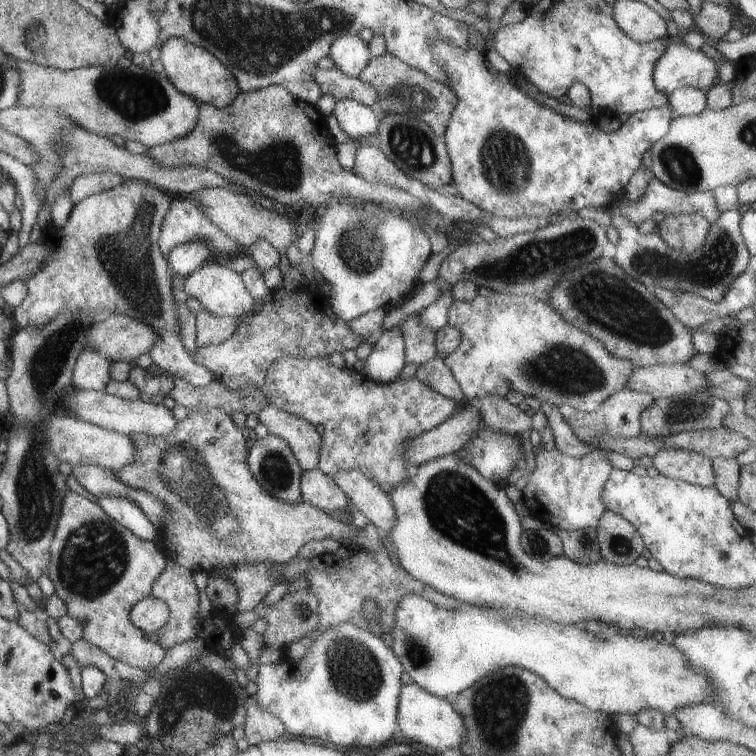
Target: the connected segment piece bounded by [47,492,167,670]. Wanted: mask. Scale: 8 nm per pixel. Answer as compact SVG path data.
M65 492L49 546L47 578L55 586L55 596L63 600L67 616L83 628L87 644L139 670L155 668L163 660L165 650L159 644L143 640L143 632L129 622L129 612L137 600L151 596L151 586L165 564L167 558L153 542L135 538L97 504L83 500L75 492Z

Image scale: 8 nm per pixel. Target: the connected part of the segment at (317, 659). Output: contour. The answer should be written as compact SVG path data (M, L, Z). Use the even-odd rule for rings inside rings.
M351 622L335 624L321 634L315 636L307 654L297 662L291 662L287 656L277 660L275 664L259 666L255 686L257 692L251 696L255 704L275 716L283 724L285 736L305 736L319 738L333 748L355 748L359 752L371 754L381 744L387 744L397 736L397 698L401 690L401 674L403 668L399 660L393 656L391 648L385 642L367 630L357 628Z

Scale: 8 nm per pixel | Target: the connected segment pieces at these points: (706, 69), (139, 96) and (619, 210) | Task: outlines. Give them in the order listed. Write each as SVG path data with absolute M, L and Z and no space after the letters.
M681 40L669 44L665 48L663 56L653 66L653 88L655 88L655 92L661 92L665 96L669 96L671 92L675 92L677 88L683 88L683 86L707 92L711 86L717 84L717 80L719 80L719 64L715 64L709 56L705 56L703 50L687 48Z
M31 62L13 64L19 78L19 108L55 108L61 116L67 116L77 128L87 130L101 138L121 136L125 142L139 142L147 148L179 140L197 122L199 104L189 96L177 92L163 74L155 74L151 68L75 68L55 70L43 68Z
M651 178L651 180L649 180L649 184L647 184L647 188L645 188L645 194L643 194L639 200L635 200L635 202L629 202L629 200L623 196L623 198L619 198L619 202L615 202L613 206L607 206L607 208L599 208L599 210L593 210L591 206L581 208L581 210L577 212L577 216L579 216L579 218L583 218L583 220L593 220L595 224L599 224L599 226L605 226L605 228L607 228L607 226L611 224L611 216L613 216L613 214L621 214L621 216L625 216L625 220L629 220L629 222L631 222L631 226L639 228L639 226L641 226L647 218L651 218L651 214L655 214L655 212L661 212L663 216L699 214L699 216L703 216L709 224L711 224L711 222L715 222L715 220L717 220L717 216L719 216L719 210L715 208L713 192L685 194L685 192L677 192L677 190L667 188L665 184L661 184L661 182L659 182L659 180L655 180L655 178Z

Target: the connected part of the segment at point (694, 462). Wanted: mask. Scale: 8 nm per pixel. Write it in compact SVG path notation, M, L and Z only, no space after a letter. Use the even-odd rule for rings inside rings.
M663 448L651 456L653 468L659 476L681 480L695 486L713 486L713 470L711 462L697 452L679 450L679 448Z

